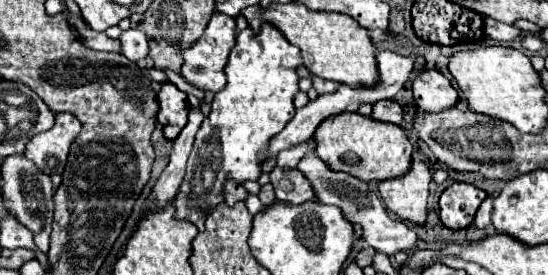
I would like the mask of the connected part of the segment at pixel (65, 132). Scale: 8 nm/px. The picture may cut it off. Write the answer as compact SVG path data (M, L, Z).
M56 113L52 129L42 131L26 143L26 157L30 157L38 169L48 175L62 173L72 141L80 133L80 121L72 113Z

